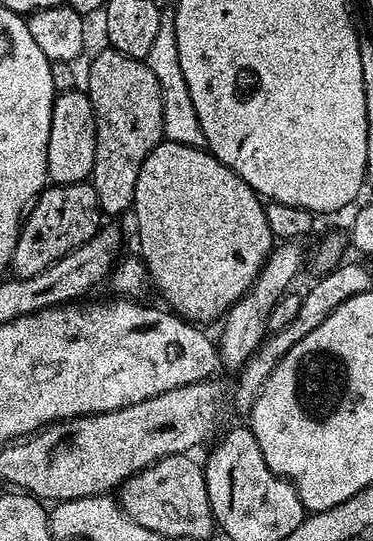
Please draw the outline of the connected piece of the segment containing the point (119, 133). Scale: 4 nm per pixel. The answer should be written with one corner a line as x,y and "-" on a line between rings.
103,47
90,61
84,92
90,97
96,123
96,159
89,180
103,214
131,212
136,178
144,159
162,140
162,92
145,60

